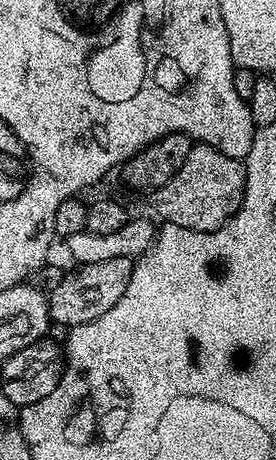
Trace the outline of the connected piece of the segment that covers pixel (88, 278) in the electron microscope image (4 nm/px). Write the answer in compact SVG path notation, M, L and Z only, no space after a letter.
M107 258L107 262L91 262L66 271L63 282L48 293L49 318L54 325L65 324L66 329L91 326L95 318L107 314L123 293L127 290L127 282L131 282L134 258Z

